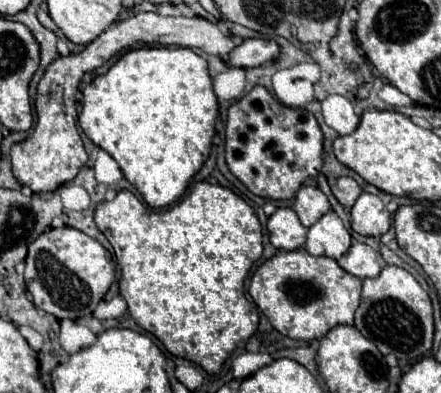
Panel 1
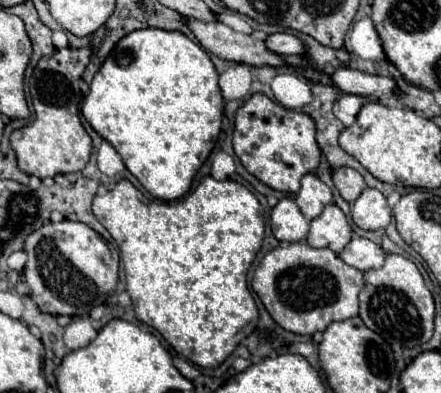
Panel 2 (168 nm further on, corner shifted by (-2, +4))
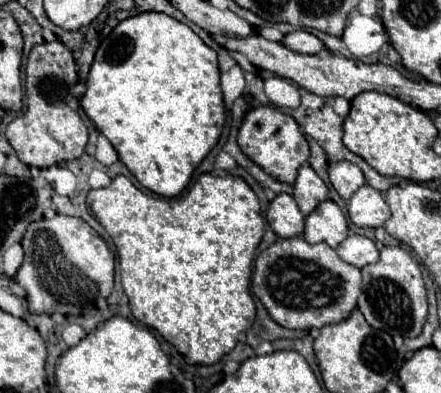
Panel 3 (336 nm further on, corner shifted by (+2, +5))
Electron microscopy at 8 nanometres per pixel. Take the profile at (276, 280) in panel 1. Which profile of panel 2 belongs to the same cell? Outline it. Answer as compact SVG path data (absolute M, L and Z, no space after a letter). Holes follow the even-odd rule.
M304 240L270 250L254 270L252 288L284 330L312 336L330 322L358 316L358 294L364 286L360 270L344 264L330 248L310 248Z

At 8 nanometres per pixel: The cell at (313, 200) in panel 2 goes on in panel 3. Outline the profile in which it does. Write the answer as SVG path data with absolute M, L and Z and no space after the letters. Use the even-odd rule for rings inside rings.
M304 163L300 169L298 169L298 177L296 177L296 183L294 183L294 199L300 207L300 211L304 215L312 213L312 209L324 201L328 197L328 187L326 183L316 175L316 171Z

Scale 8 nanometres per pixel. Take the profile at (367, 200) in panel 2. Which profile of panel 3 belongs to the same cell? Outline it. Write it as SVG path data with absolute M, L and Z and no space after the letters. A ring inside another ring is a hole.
M362 185L348 203L348 215L358 227L380 227L388 221L390 209L380 191L370 185Z

